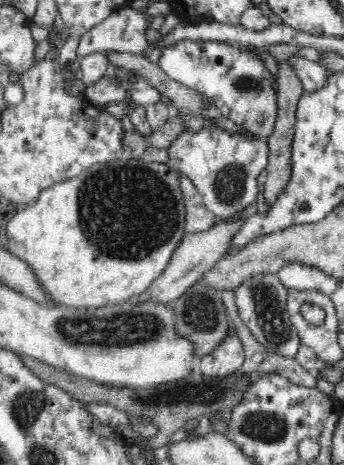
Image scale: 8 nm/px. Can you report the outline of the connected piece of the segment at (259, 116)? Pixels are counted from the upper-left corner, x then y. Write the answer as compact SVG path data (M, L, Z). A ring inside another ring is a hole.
M185 39L162 50L157 63L169 78L201 93L209 103L213 104L217 113L231 119L233 123L248 130L255 137L267 139L273 133L275 118L277 117L276 80L267 70L263 60L255 56L247 46L230 44L220 40Z

